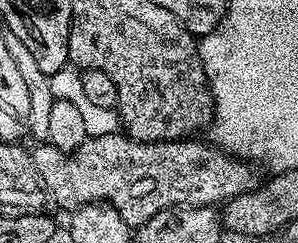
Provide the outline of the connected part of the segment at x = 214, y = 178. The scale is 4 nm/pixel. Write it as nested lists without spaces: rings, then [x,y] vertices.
[[[108,132],[105,136],[95,136],[86,139],[83,146],[79,146],[73,153],[67,153],[59,150],[54,144],[48,142],[41,142],[32,149],[31,155],[33,161],[37,163],[39,174],[43,174],[45,184],[49,187],[52,199],[57,200],[63,207],[69,208],[68,210],[76,210],[87,206],[88,204],[112,204],[114,208],[119,210],[119,214],[131,226],[140,226],[148,222],[151,218],[155,218],[155,214],[159,214],[168,208],[207,208],[210,206],[224,205],[226,200],[235,198],[244,192],[251,192],[254,188],[258,187],[259,179],[257,180],[258,169],[254,165],[214,146],[212,143],[200,144],[197,138],[186,138],[184,140],[160,140],[154,144],[144,144],[141,140],[133,140],[128,134],[118,134],[117,132]]]

